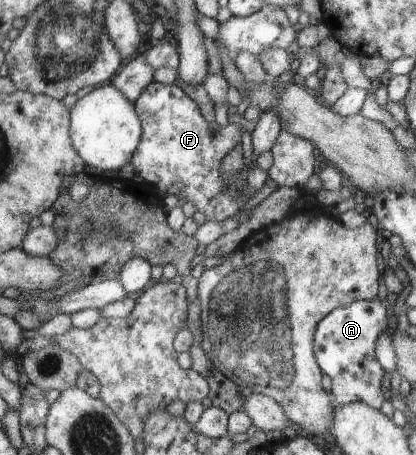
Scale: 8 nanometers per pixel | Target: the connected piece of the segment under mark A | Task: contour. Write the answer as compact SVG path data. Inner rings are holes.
M379 297L374 300L357 300L346 308L336 308L316 327L314 346L315 356L320 368L332 381L332 398L336 406L344 406L351 402L364 402L381 410L384 404L382 378L384 368L376 359L376 340L382 332L387 332L391 310L386 301Z

